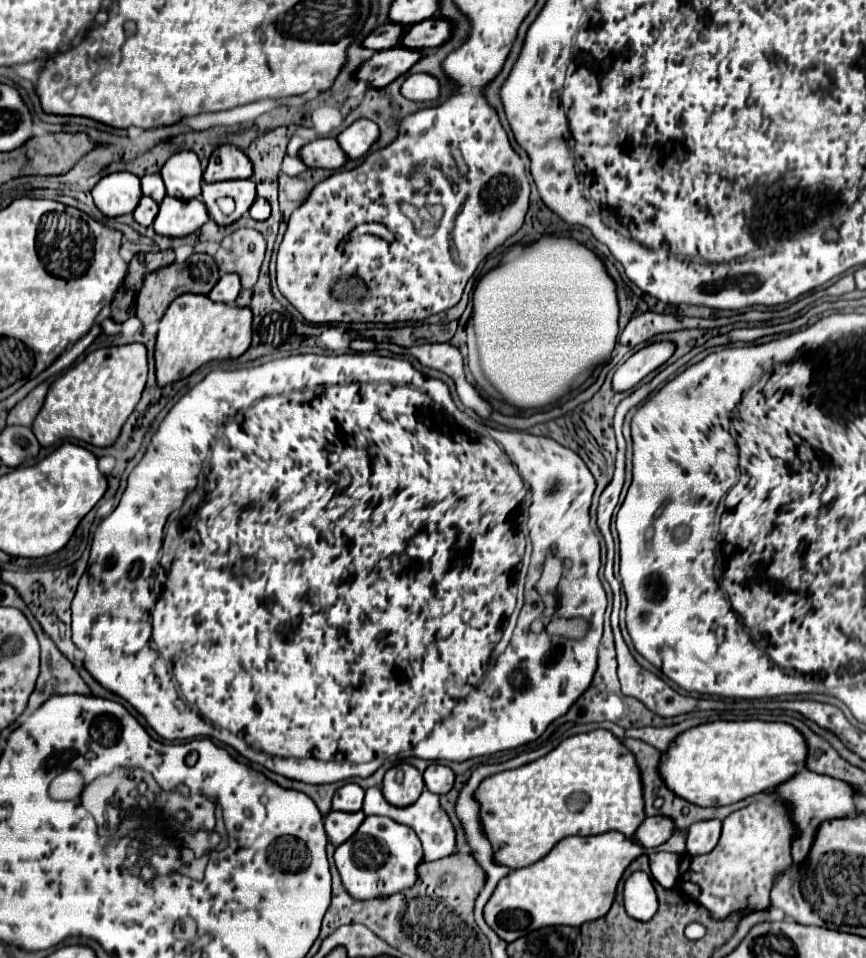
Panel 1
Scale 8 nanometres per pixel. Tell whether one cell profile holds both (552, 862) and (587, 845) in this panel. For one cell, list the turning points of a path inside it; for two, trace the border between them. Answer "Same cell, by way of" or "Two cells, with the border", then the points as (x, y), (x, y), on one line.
Same cell, by way of (575, 863)

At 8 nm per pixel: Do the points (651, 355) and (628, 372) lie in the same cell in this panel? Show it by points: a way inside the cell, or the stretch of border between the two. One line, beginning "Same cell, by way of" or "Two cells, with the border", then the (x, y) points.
Same cell, by way of (636, 361)

